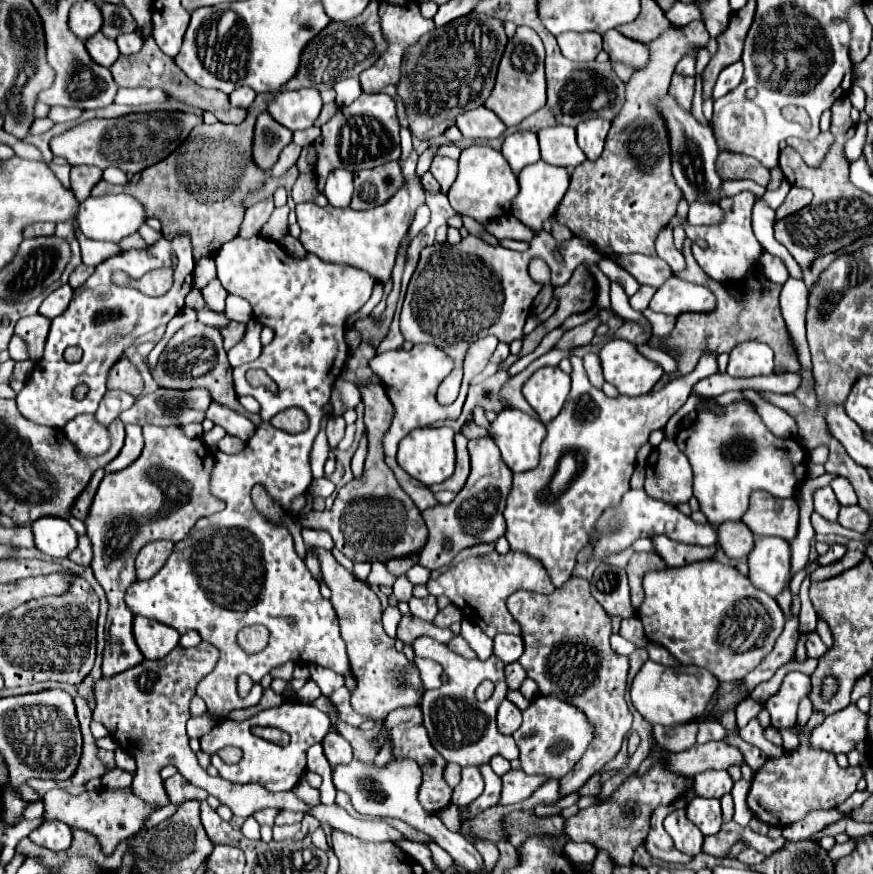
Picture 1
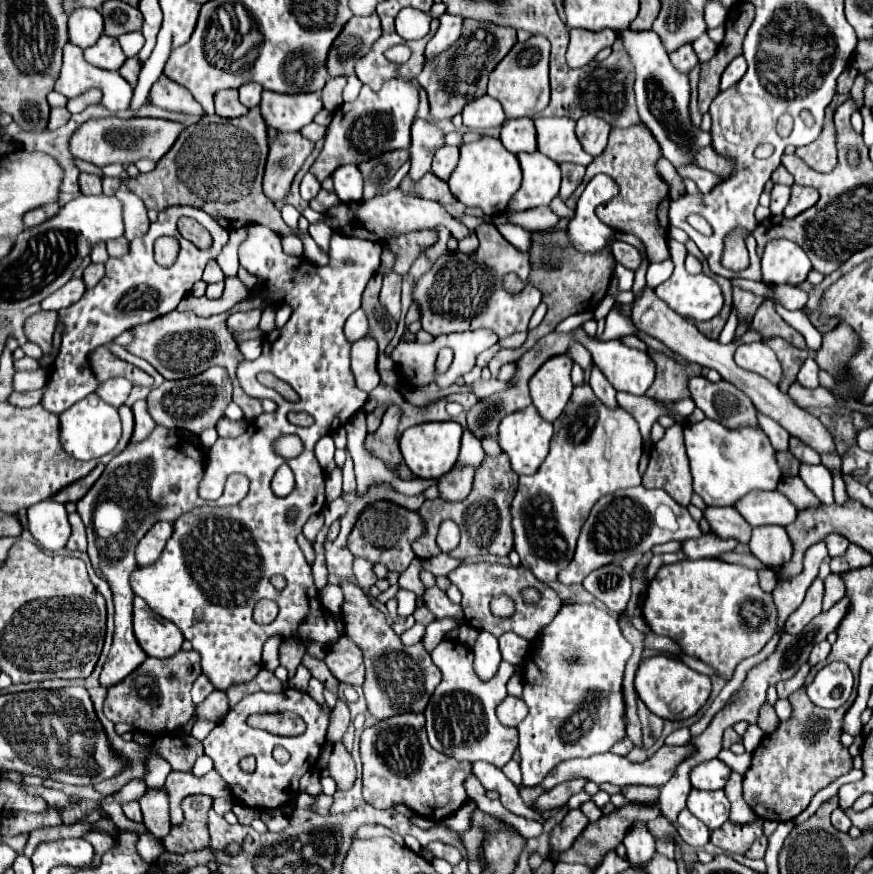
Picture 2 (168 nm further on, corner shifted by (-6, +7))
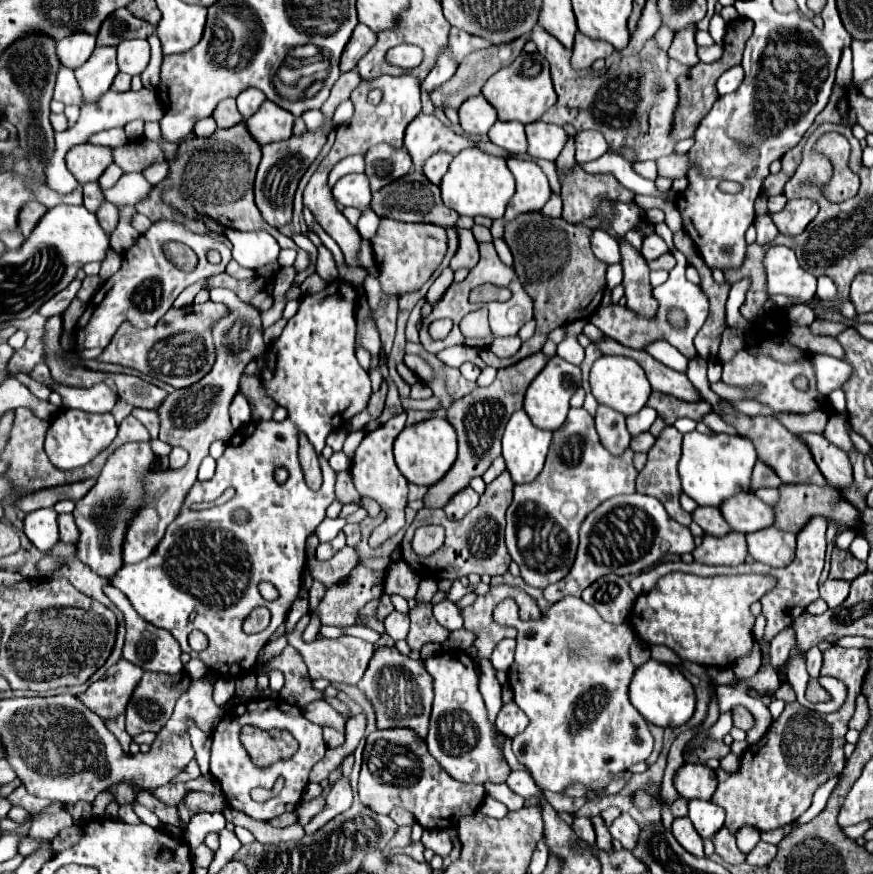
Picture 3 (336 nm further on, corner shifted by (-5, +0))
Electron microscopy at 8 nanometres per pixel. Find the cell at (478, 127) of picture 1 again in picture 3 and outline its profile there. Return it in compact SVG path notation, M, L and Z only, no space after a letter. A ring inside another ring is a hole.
M483 95L469 97L461 107L459 107L459 123L463 131L471 137L483 137L487 131L493 127L497 121L495 109L485 101Z

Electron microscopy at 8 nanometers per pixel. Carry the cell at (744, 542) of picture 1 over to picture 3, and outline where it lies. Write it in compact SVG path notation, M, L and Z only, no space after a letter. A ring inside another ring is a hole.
M697 507L693 513L691 513L693 521L709 535L725 535L731 531L731 527L727 525L727 521L723 519L721 511L717 507Z

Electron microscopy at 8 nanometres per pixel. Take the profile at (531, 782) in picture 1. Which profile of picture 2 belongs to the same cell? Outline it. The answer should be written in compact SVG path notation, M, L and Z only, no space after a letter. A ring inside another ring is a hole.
M684 744L684 746L662 746L652 758L640 762L640 764L632 764L628 762L624 756L616 756L616 754L596 754L590 758L574 758L574 760L566 760L562 764L558 764L544 780L542 780L542 788L550 790L560 782L572 780L572 778L588 778L594 784L602 784L602 782L610 782L616 786L630 786L630 784L644 784L644 786L662 786L668 782L668 778L672 778L678 762L684 762L686 758L690 758L696 752L696 746L692 744Z

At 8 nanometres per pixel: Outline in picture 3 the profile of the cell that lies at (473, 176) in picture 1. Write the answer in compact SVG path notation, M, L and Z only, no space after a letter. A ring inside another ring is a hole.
M465 149L449 165L449 171L441 179L441 197L449 209L455 209L459 215L477 217L485 215L491 219L501 219L509 199L515 193L515 179L507 169L507 161L483 153L481 149Z

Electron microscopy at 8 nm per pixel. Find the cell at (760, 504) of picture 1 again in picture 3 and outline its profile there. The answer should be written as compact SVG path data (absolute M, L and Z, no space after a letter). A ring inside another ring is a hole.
M737 493L719 505L725 521L733 531L753 533L773 525L773 507L765 505L753 493Z

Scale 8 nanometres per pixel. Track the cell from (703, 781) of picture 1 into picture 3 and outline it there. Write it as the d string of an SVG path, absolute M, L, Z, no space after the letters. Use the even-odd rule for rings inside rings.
M685 763L673 775L673 785L685 801L691 799L705 799L709 801L717 789L717 775L707 765L699 763Z

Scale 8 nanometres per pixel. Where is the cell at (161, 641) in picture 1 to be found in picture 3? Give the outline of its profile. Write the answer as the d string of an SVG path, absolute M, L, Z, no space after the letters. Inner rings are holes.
M105 583L103 585L103 593L115 603L115 607L125 615L125 623L127 623L127 639L125 639L125 647L123 647L123 657L127 661L131 661L133 665L141 667L143 671L157 671L157 673L169 673L169 675L177 675L183 671L183 663L181 663L181 647L177 645L177 639L171 637L169 631L165 629L157 629L149 623L145 623L135 609L129 605L127 597L123 593L119 593L119 589L113 589L113 585Z

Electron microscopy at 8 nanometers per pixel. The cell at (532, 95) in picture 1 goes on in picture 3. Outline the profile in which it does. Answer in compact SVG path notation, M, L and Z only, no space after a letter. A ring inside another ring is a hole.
M521 53L509 67L491 75L483 87L483 95L497 109L499 121L519 121L523 125L539 121L541 115L557 101L549 75L549 63L539 53Z

